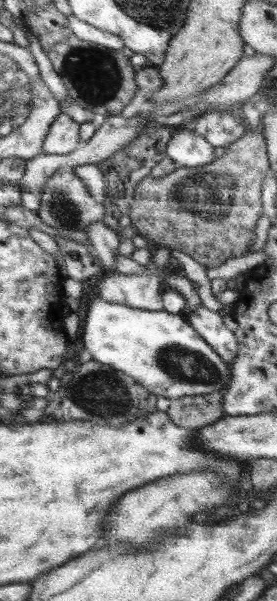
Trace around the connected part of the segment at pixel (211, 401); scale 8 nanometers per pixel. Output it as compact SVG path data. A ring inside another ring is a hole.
M215 391L206 395L186 395L176 399L171 399L170 408L165 413L170 415L170 420L174 424L181 426L183 429L198 429L211 425L216 421L224 418L224 410L222 410L224 392Z

